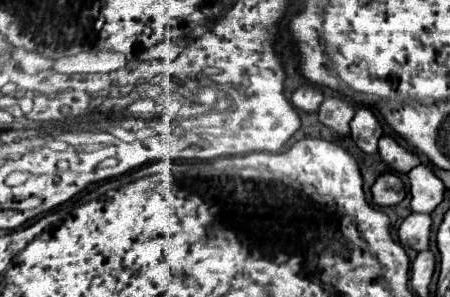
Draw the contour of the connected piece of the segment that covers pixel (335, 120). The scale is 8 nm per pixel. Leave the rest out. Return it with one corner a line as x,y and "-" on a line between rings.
327,98
319,108
319,122
341,136
349,134
349,122
355,114
353,106
341,98

